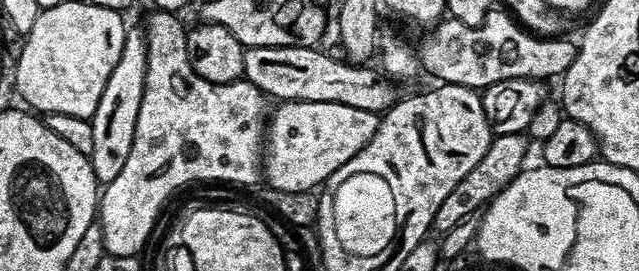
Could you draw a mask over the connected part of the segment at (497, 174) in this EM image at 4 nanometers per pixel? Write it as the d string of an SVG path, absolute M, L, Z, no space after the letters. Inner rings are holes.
M524 133L496 135L487 152L483 152L483 160L479 160L479 164L475 164L475 168L471 168L471 172L467 172L467 176L463 176L463 180L459 180L455 188L451 188L451 196L447 196L439 212L435 212L433 230L443 236L459 223L472 219L478 211L487 206L502 188L511 184L511 180L515 180L515 176L521 173L526 165L525 157L529 154L529 146L530 139Z

